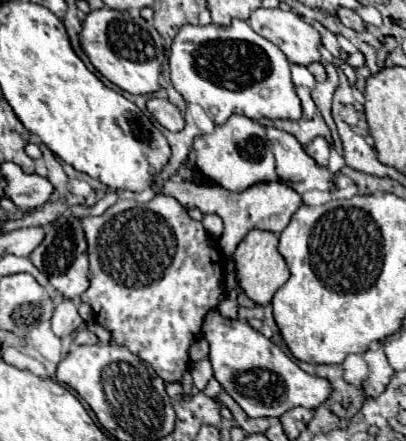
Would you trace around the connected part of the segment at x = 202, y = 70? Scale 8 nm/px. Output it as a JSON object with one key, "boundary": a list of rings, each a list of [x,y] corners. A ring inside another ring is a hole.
{"boundary":[[[233,20],[231,26],[219,26],[219,24],[183,26],[171,44],[169,70],[171,70],[171,82],[175,90],[185,98],[185,102],[199,104],[215,124],[223,124],[231,114],[243,114],[251,120],[261,120],[261,118],[297,120],[301,116],[301,104],[293,90],[289,62],[285,54],[275,44],[259,36],[243,20]]]}

